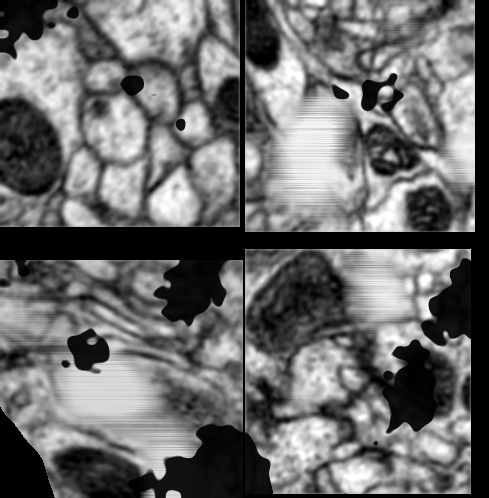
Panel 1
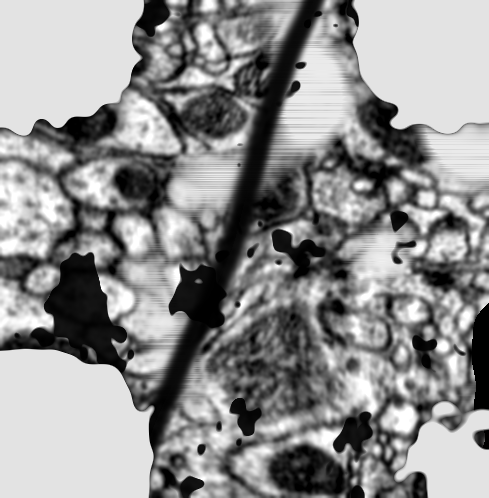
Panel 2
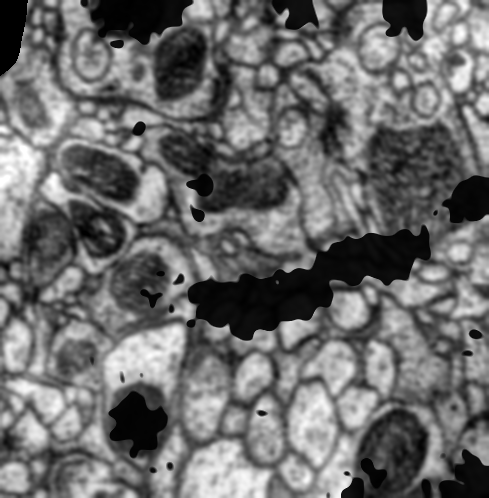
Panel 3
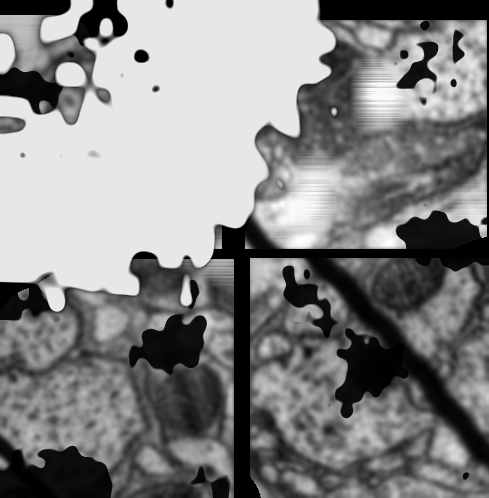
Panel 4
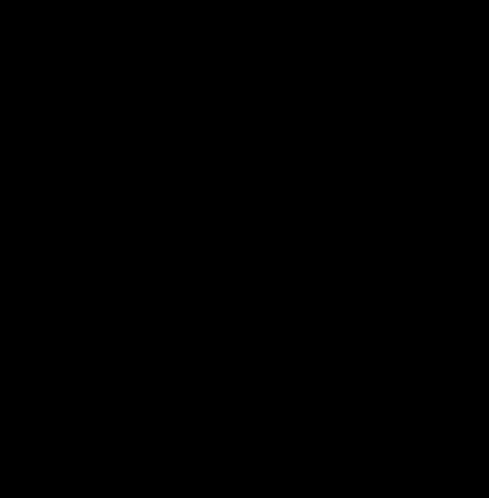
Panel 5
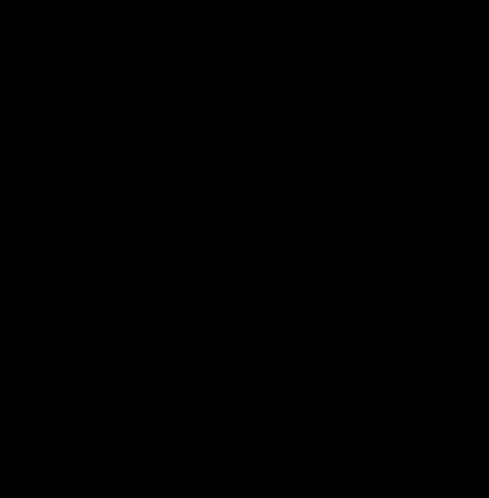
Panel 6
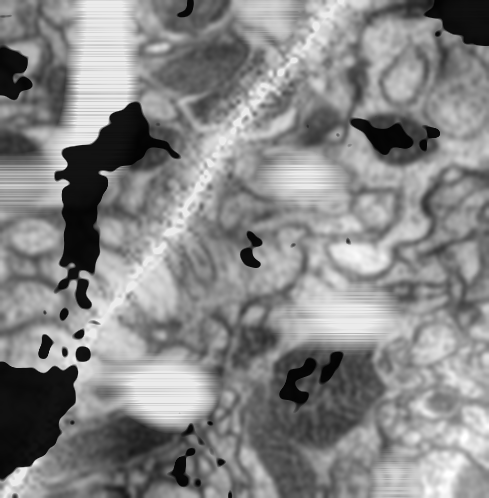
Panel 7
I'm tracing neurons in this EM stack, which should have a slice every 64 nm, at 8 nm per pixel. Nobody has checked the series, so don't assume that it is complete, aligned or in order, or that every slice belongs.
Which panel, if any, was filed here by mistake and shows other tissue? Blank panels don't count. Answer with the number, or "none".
4

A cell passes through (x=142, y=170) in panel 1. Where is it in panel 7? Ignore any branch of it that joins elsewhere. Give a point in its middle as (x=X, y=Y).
(x=116, y=342)

